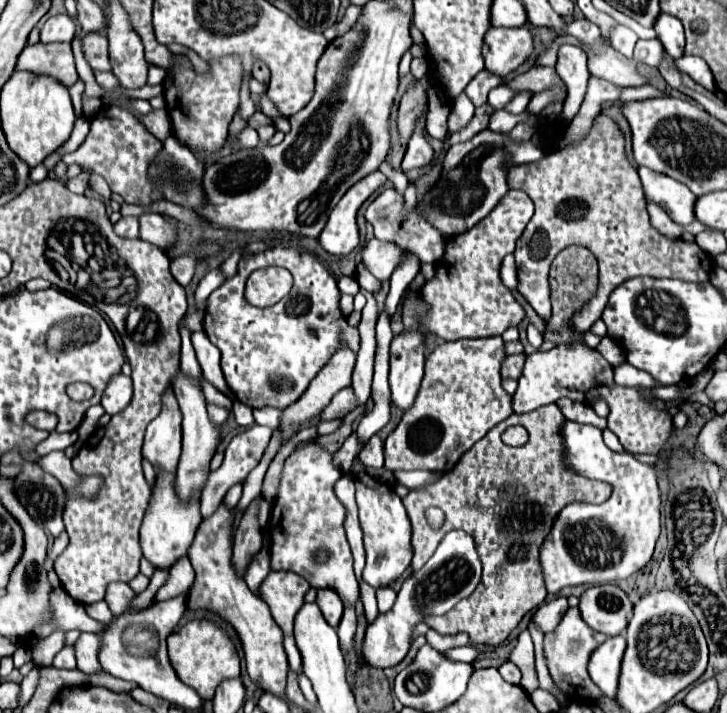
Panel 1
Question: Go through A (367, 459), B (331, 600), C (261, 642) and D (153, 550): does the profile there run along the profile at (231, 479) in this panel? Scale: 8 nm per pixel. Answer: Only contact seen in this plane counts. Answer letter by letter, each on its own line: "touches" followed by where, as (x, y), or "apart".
A: apart
B: apart
C: touches (213, 514)
D: touches (199, 511)

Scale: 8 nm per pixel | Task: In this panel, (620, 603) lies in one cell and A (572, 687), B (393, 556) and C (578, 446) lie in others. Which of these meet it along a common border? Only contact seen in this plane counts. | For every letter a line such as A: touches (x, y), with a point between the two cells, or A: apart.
A: touches (588, 624)
B: apart
C: touches (600, 584)

